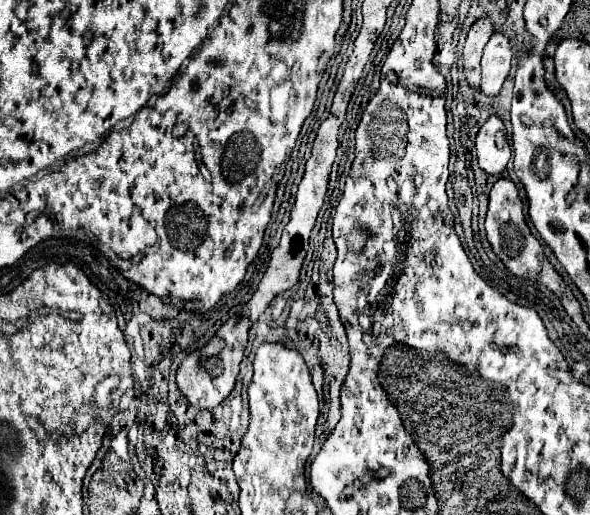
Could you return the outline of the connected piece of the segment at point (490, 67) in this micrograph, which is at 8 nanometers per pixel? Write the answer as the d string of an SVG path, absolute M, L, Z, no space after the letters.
M494 33L484 47L482 55L482 81L480 89L488 97L498 97L504 79L508 77L512 61L510 43L502 33Z

